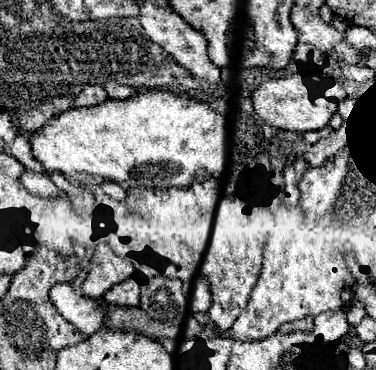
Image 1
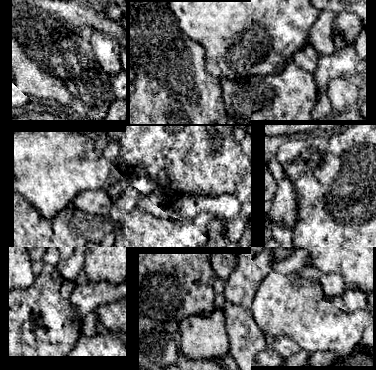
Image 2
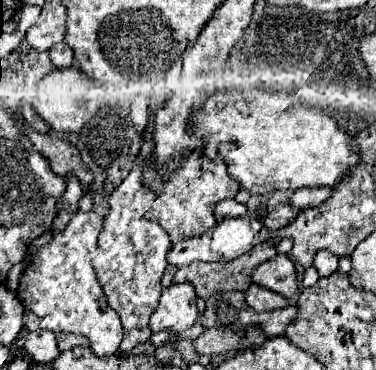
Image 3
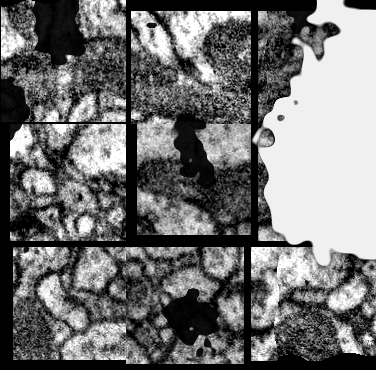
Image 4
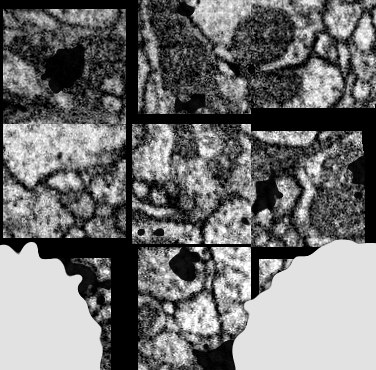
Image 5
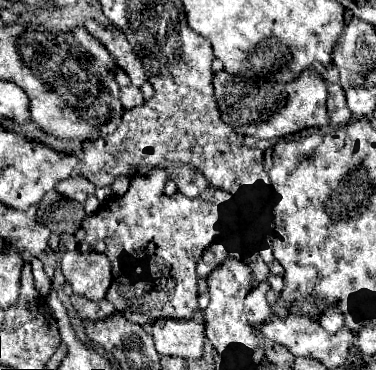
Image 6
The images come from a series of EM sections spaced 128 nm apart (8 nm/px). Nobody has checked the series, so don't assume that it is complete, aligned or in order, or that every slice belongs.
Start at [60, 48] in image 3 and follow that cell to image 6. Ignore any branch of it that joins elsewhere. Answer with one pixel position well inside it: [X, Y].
[330, 73]

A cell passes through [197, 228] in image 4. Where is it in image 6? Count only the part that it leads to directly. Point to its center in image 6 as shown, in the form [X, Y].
[180, 126]

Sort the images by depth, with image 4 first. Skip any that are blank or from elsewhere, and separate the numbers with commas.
4, 1, 3, 5, 2, 6

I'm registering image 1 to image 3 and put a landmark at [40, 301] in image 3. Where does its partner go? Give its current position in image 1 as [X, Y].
[333, 308]

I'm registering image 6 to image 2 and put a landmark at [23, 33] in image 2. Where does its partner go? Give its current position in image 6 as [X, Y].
[21, 42]

